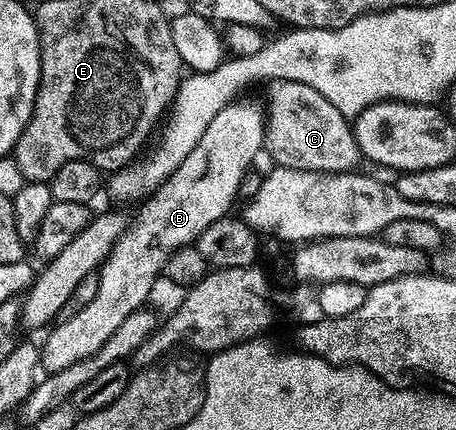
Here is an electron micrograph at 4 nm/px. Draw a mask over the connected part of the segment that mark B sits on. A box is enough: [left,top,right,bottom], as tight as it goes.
[40,102,265,372]

